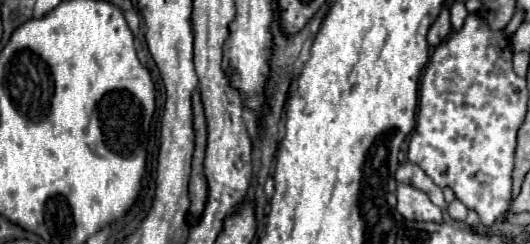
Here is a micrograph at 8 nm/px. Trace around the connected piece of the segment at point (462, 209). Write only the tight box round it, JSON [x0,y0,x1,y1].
[448,199,468,221]

